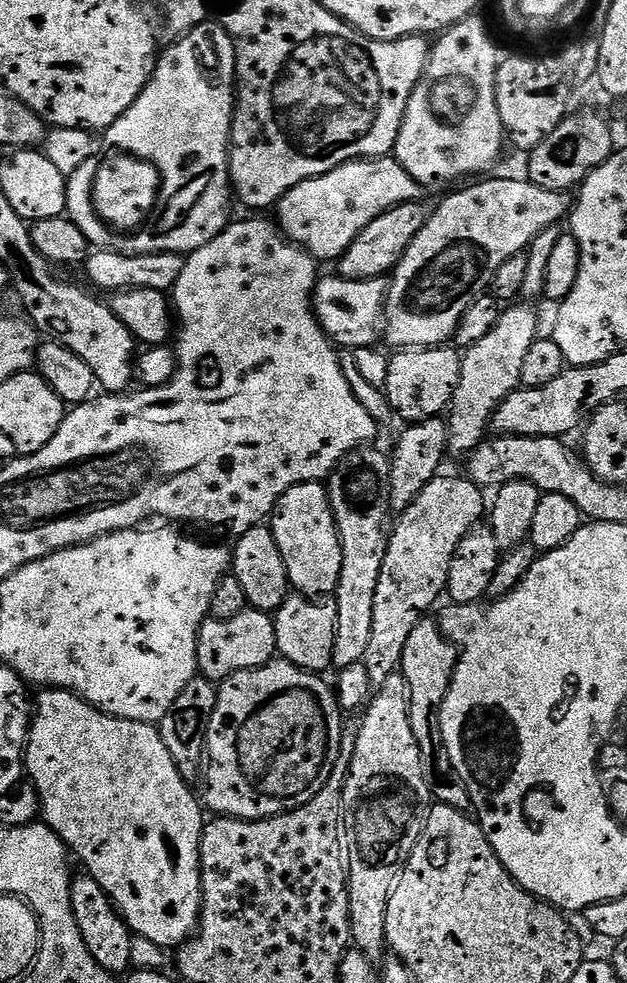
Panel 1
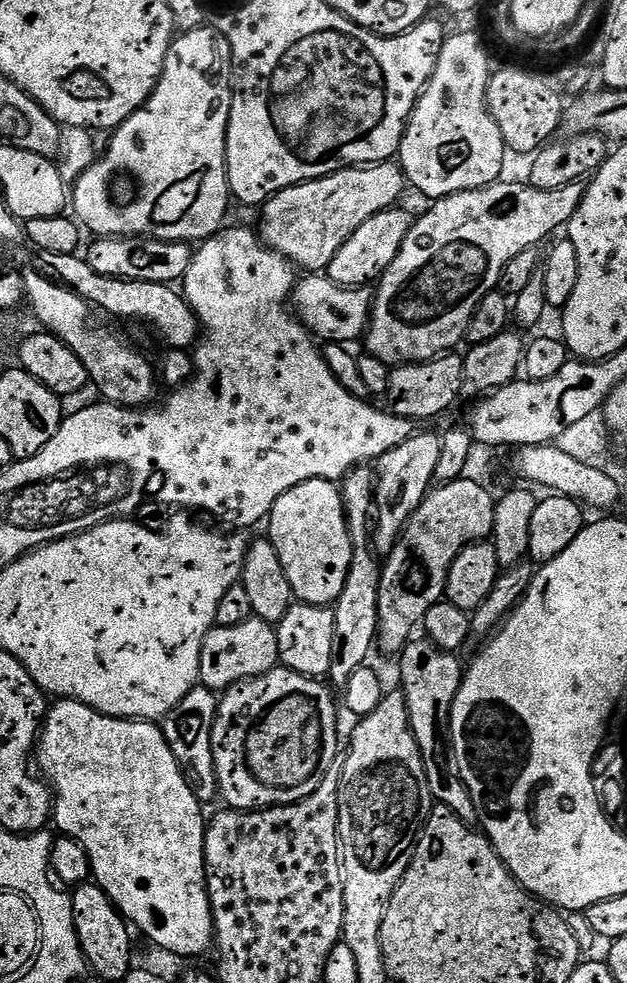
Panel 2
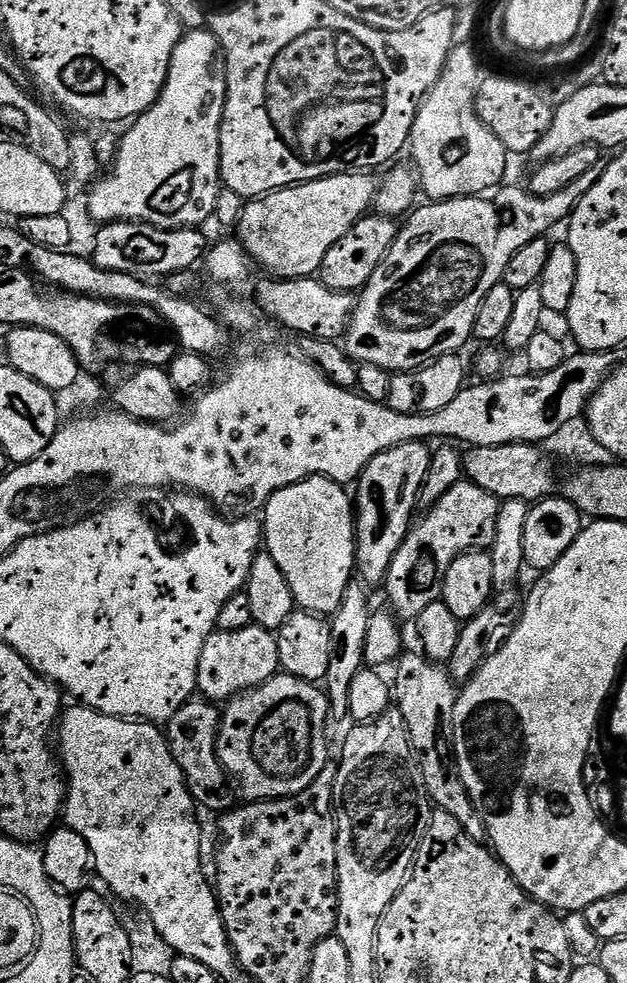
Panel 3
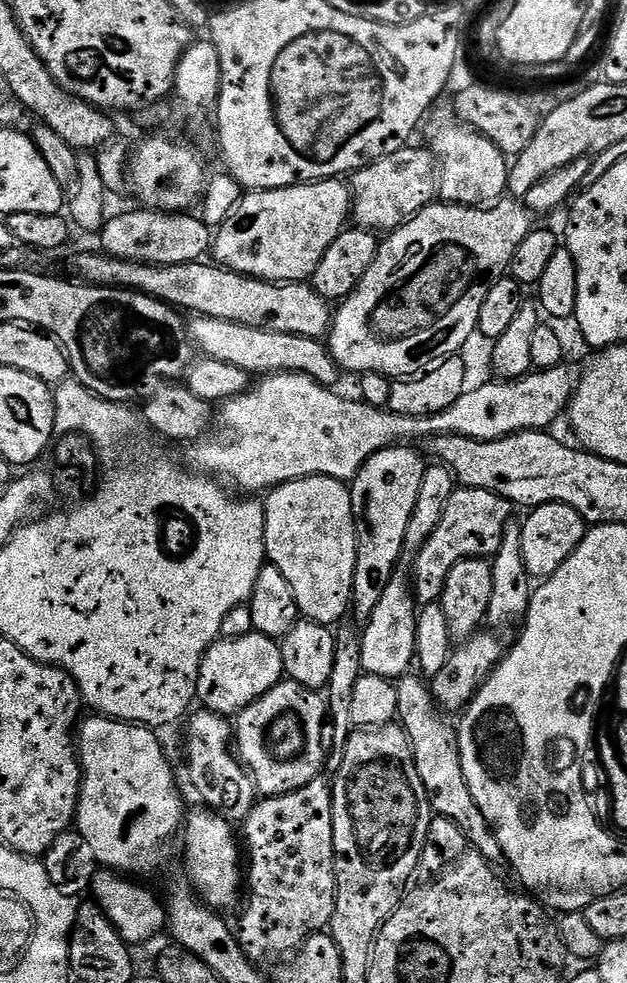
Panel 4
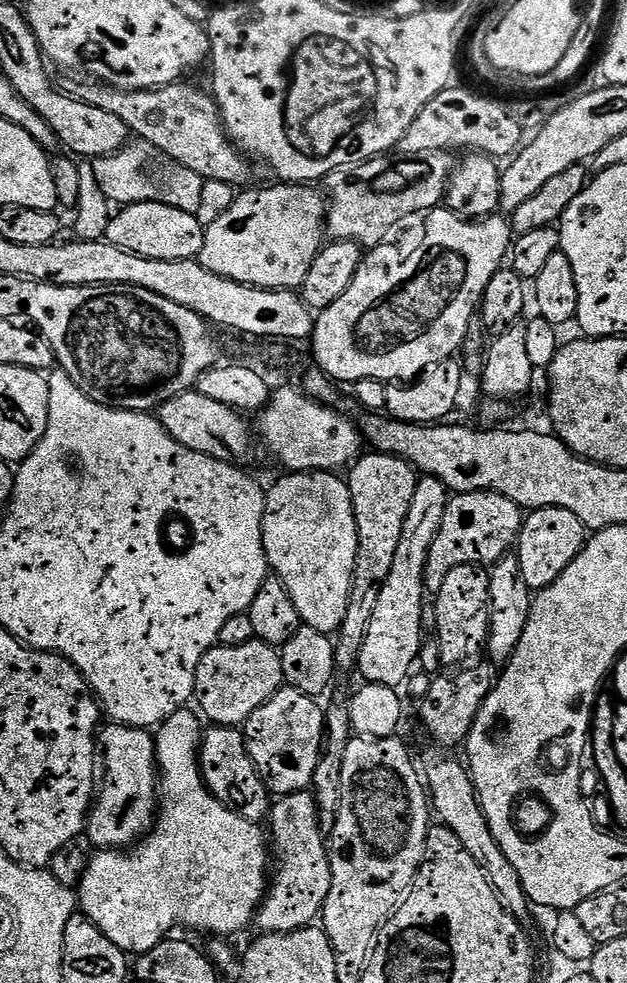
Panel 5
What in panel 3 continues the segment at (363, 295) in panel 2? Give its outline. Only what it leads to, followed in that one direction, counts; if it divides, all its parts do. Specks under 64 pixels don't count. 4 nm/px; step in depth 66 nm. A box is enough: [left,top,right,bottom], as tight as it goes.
[256,278,357,341]

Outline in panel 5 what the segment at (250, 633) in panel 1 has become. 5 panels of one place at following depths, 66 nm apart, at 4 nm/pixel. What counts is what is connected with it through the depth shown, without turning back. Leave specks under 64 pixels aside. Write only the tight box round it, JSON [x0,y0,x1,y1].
[194,639,285,728]

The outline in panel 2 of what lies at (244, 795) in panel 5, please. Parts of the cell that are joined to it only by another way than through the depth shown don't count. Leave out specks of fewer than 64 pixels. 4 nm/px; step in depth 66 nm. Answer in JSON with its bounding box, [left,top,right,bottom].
[162,684,220,802]

